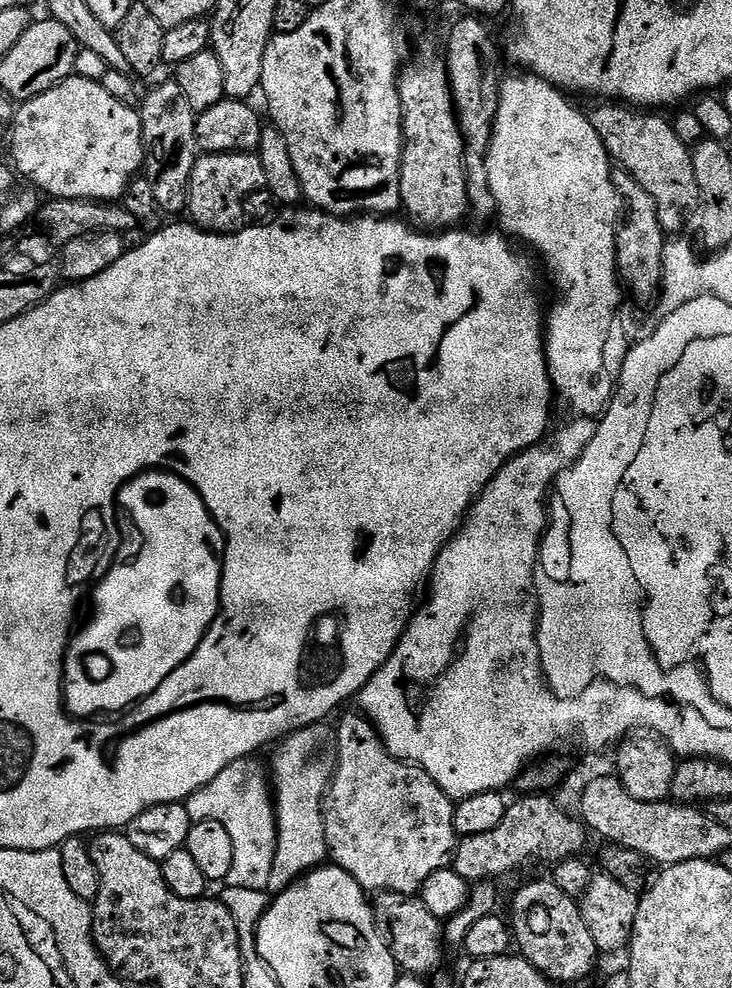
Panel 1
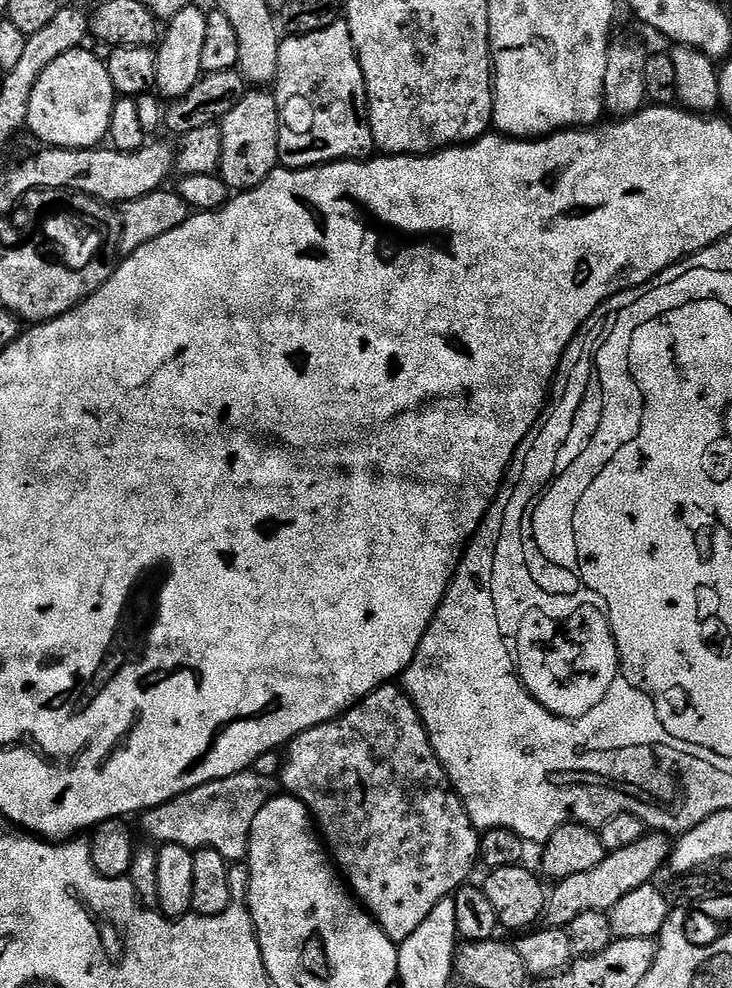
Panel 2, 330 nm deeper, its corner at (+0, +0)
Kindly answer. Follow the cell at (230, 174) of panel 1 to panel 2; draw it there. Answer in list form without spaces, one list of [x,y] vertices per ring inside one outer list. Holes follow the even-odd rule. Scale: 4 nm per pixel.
[[[268,90],[245,91],[242,102],[230,110],[224,119],[219,121],[220,133],[222,134],[222,158],[218,175],[224,179],[226,186],[237,193],[248,192],[258,187],[280,164],[278,154],[278,138],[280,137],[280,111],[276,105],[275,95]]]

